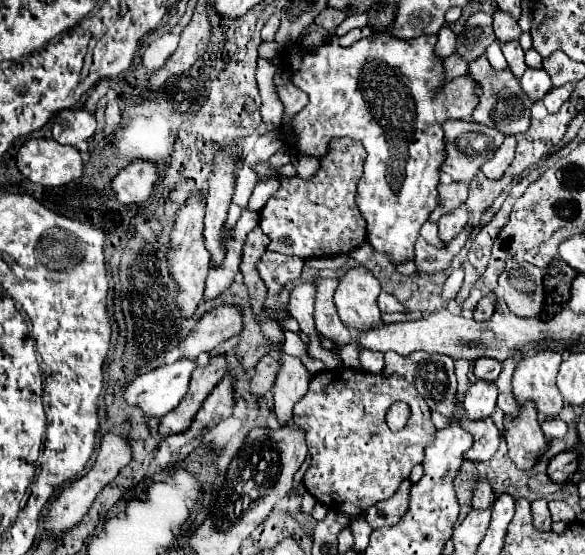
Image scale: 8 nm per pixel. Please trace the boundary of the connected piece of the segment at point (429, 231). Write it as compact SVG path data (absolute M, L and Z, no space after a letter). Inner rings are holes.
M425 222L425 224L421 226L421 238L425 238L425 242L431 244L431 246L437 246L437 248L443 246L443 244L439 244L437 224L433 224L433 222Z

